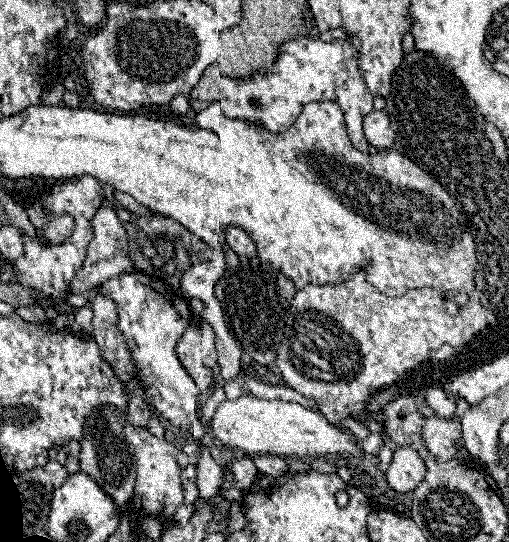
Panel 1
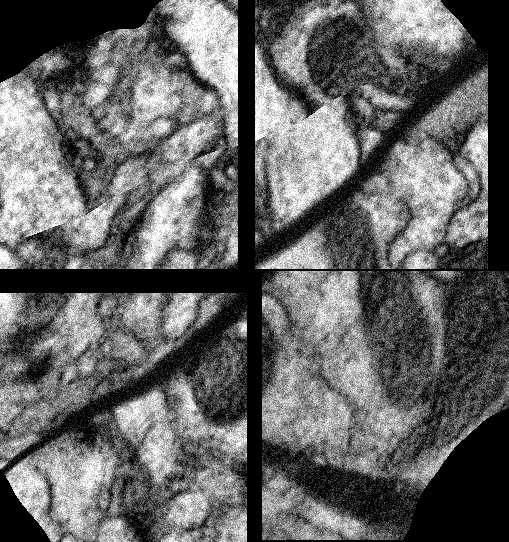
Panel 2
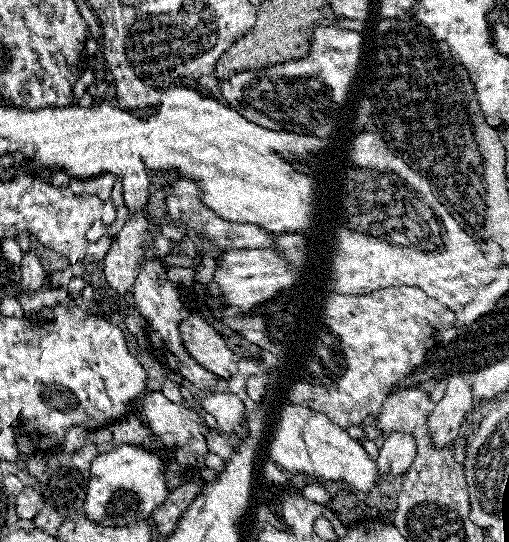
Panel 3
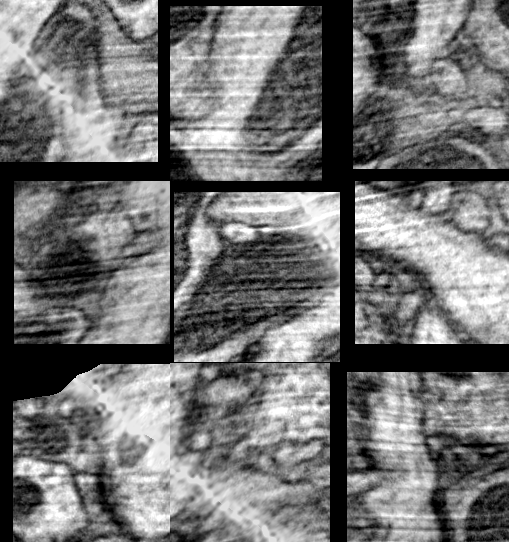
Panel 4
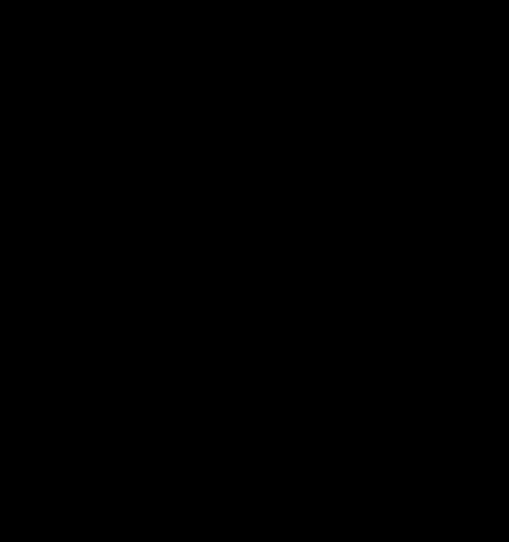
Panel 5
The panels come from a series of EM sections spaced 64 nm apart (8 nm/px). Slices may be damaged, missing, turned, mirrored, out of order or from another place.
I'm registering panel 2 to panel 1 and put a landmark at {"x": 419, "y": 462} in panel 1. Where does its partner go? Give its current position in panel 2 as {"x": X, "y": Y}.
{"x": 190, "y": 519}

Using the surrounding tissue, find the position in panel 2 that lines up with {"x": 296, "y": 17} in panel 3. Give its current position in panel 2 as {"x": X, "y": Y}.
{"x": 438, "y": 118}

